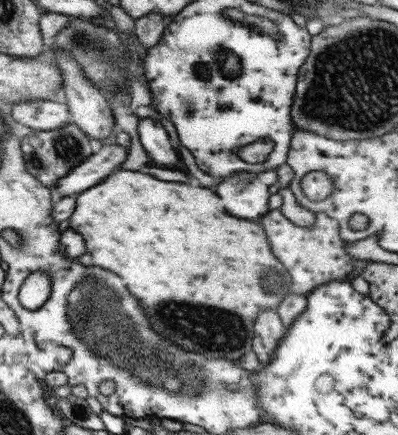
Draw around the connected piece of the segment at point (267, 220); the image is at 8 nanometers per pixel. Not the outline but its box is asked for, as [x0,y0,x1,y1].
[261,208,356,296]

